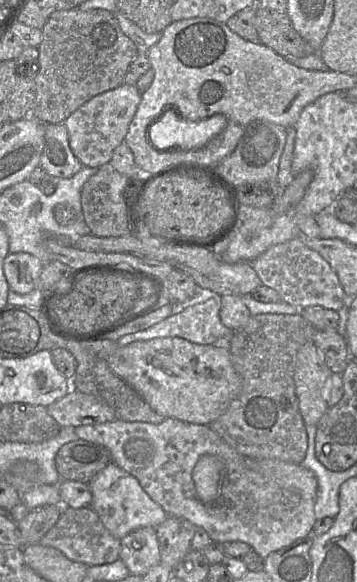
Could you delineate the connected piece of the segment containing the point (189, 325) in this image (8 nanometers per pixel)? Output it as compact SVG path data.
M206 293L208 298L202 302L189 305L163 321L136 333L125 335L115 342L118 346L126 346L133 342L146 341L155 338L177 337L199 345L213 345L216 341L232 335L232 330L223 325L220 319L221 295Z

